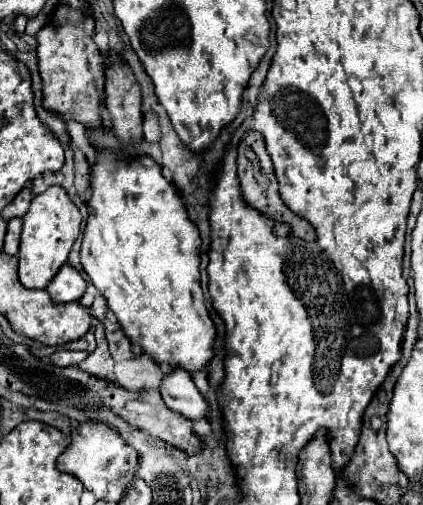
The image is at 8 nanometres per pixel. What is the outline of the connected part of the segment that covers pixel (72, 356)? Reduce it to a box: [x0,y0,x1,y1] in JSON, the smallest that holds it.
[51,350,89,366]

